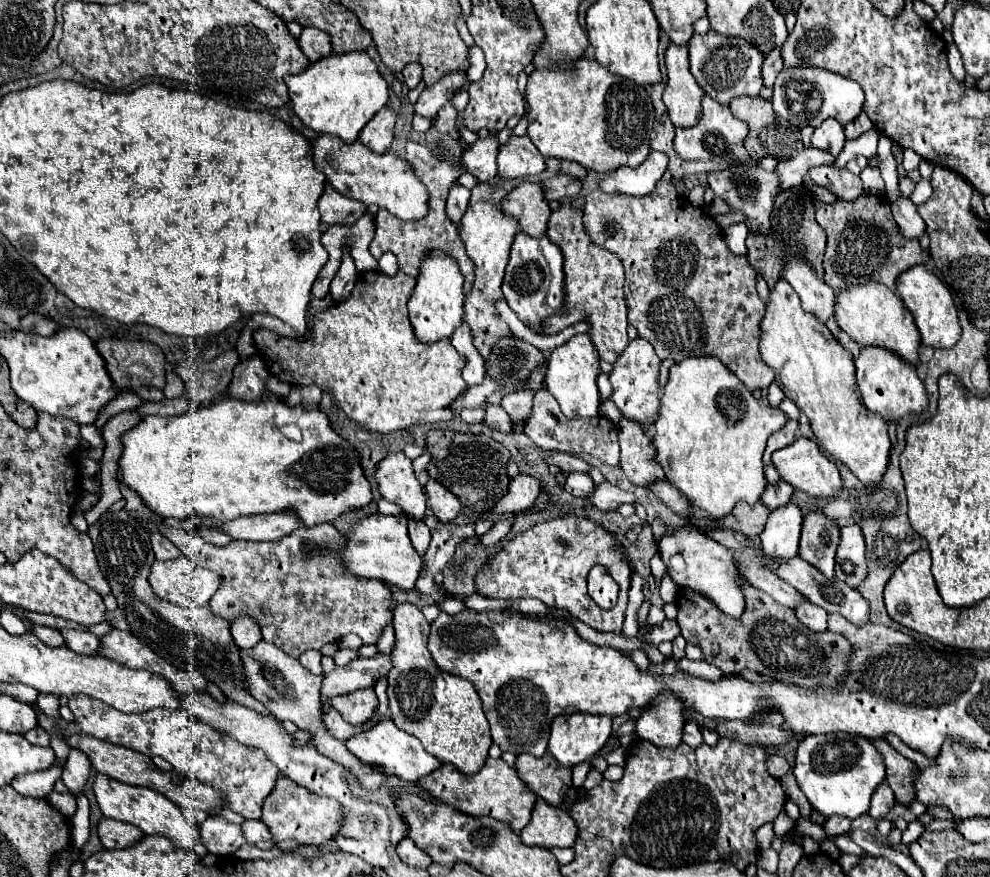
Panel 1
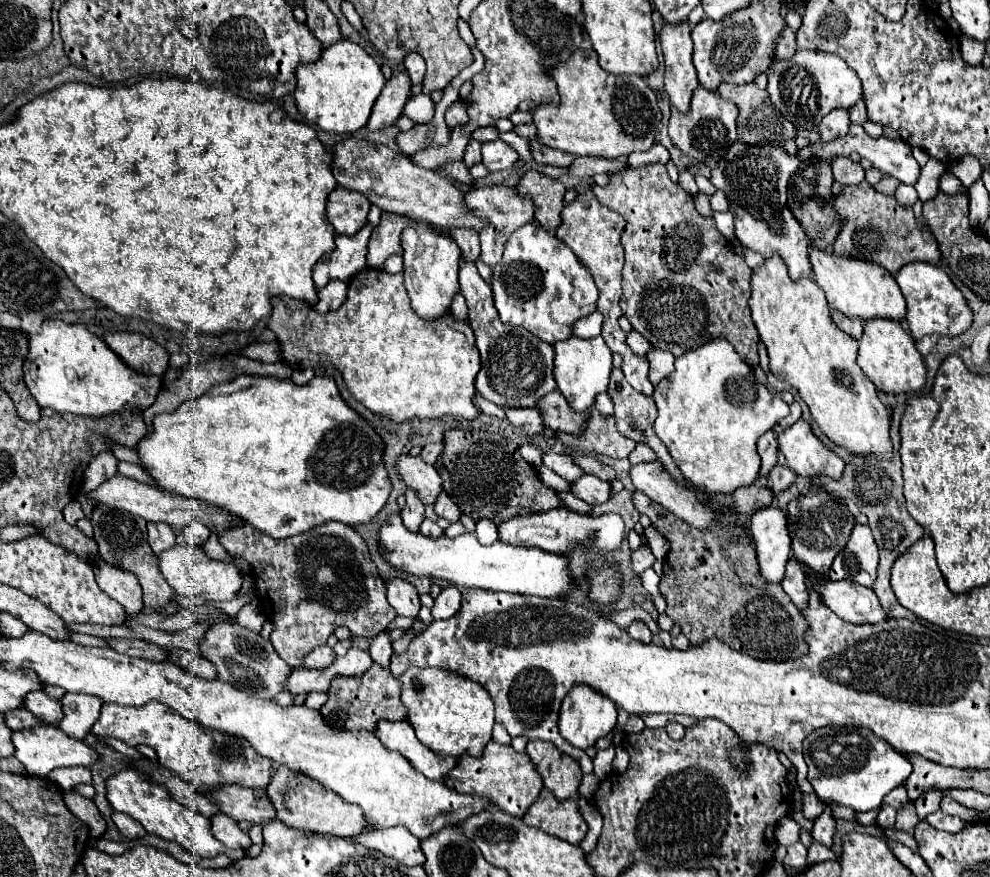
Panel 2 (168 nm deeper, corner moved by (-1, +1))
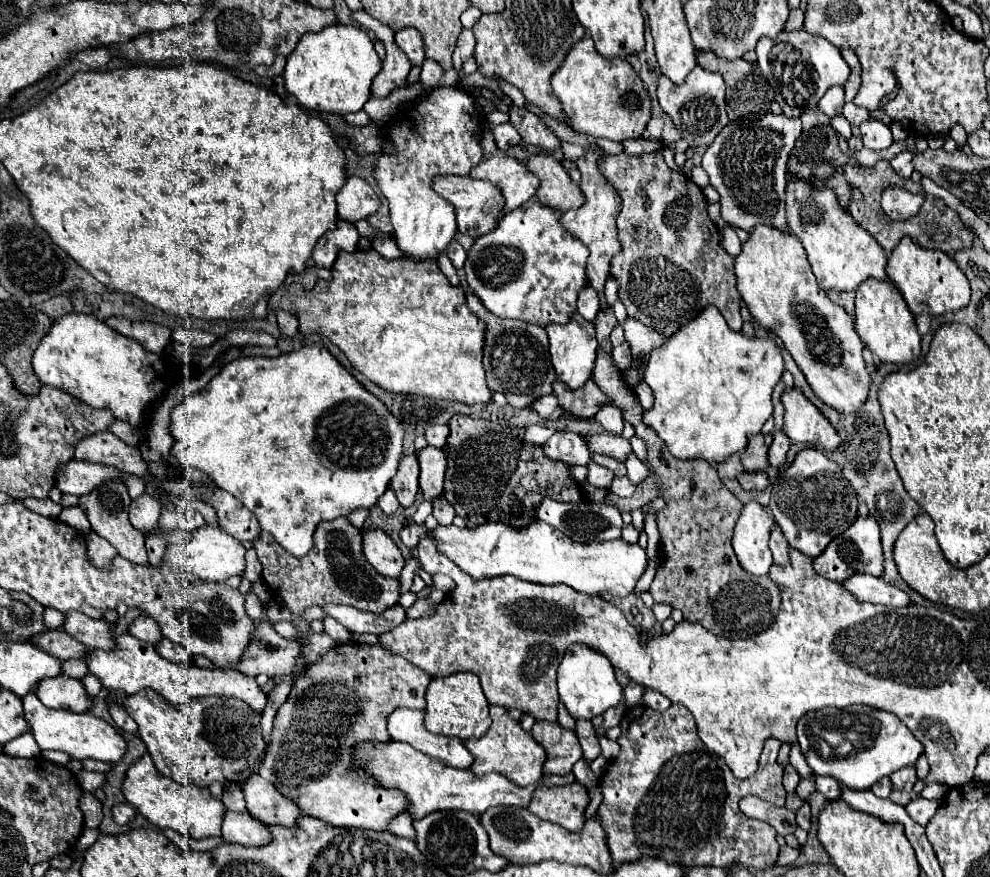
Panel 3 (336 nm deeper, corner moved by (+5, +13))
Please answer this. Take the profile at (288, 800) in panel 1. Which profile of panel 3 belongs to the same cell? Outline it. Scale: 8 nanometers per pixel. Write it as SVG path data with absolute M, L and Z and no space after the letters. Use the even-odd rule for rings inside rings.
M345 643L333 647L317 665L309 667L305 677L301 677L287 701L279 707L275 715L275 725L271 733L271 747L263 765L259 767L259 775L271 781L283 797L297 801L297 807L303 815L313 815L317 819L329 821L337 827L361 827L373 831L385 831L389 819L405 811L405 797L397 791L381 789L371 785L371 779L363 773L349 771L349 751L359 741L389 741L389 733L385 727L385 717L397 707L423 709L425 699L423 693L431 681L423 669L413 667L403 657L391 655L381 645L357 645Z

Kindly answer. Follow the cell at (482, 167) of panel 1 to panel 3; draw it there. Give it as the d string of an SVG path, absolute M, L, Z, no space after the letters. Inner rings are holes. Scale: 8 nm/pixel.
M505 123L505 125L497 125L493 127L493 137L495 137L495 145L497 149L509 149L513 145L517 145L521 141L519 133L515 127L511 127L511 123Z

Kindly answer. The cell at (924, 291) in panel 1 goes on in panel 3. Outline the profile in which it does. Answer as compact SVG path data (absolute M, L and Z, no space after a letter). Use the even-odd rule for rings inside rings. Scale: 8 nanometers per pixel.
M909 237L901 239L899 245L893 249L887 265L889 281L897 287L897 291L903 295L907 307L913 315L919 315L919 311L927 311L929 315L943 315L947 311L959 311L969 305L969 281L959 271L957 263L943 251L929 251L917 247Z

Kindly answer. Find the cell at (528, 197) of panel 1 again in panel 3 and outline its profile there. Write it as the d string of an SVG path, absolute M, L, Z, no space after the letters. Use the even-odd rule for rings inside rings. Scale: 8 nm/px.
M531 155L525 167L541 181L537 189L541 205L565 213L569 209L577 209L585 201L579 185L569 179L567 169L551 155Z

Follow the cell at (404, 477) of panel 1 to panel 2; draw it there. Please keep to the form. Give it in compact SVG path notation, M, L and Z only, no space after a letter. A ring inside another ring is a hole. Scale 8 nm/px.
M403 455L397 461L397 469L403 475L407 487L415 489L419 499L425 505L437 501L439 493L443 491L443 479L439 477L439 471L435 469L435 465L425 463L421 457Z

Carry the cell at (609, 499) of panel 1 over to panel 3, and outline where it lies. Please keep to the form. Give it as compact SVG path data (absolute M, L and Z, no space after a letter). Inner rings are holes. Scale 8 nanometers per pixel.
M611 309L599 311L595 319L597 329L597 361L593 371L593 381L601 391L613 401L613 405L623 413L623 419L635 425L635 435L641 437L649 453L649 473L659 483L659 497L665 501L665 511L657 513L657 527L661 535L661 565L651 583L649 593L657 603L669 603L679 609L683 617L691 623L703 625L713 635L723 635L727 639L747 639L763 633L773 625L777 613L781 611L781 591L769 575L755 577L741 569L733 547L733 529L741 515L743 503L721 483L715 465L707 461L681 461L675 459L667 445L641 421L643 409L625 381L621 369L615 367L611 357L613 345L609 333L615 329L617 319Z

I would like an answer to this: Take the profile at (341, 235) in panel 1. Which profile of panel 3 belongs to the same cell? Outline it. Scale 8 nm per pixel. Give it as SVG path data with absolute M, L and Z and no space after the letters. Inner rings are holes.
M337 221L337 227L333 231L327 231L325 235L319 237L315 249L313 249L313 261L319 267L331 269L333 261L337 259L337 253L353 253L357 251L357 241L359 233L353 223L349 221Z

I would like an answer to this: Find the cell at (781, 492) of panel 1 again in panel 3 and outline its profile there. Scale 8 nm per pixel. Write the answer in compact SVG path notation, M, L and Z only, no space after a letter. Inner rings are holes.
M777 431L773 433L773 443L769 447L769 465L779 469L783 463L785 463L785 455L787 455L787 449L789 449L791 441L789 437L783 433L783 431Z

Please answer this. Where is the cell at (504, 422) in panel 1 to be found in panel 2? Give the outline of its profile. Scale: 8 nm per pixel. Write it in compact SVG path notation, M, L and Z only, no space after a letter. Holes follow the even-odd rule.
M507 409L507 419L529 435L541 435L545 431L539 409Z

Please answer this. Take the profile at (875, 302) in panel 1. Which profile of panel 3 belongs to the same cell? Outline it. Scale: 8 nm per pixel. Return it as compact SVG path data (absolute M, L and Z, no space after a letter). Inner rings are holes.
M789 177L787 181L787 225L799 237L817 283L825 291L855 291L867 279L887 279L887 255L881 245L861 229L845 209L839 207L831 189L813 189L809 183Z

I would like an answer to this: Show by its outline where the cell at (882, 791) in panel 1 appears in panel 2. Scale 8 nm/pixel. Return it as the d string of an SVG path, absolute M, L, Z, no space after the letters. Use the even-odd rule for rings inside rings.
M905 785L895 787L895 789L885 797L885 801L883 801L883 803L885 803L885 805L891 805L893 809L901 809L903 805L907 805L907 803L909 803L909 799L907 799Z

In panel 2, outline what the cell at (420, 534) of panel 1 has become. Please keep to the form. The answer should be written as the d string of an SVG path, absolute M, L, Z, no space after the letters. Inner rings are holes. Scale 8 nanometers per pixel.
M407 489L405 497L407 497L407 505L401 511L401 519L403 519L403 525L409 531L417 533L419 523L423 521L423 503L419 501L419 497L417 497L417 493L413 489Z

